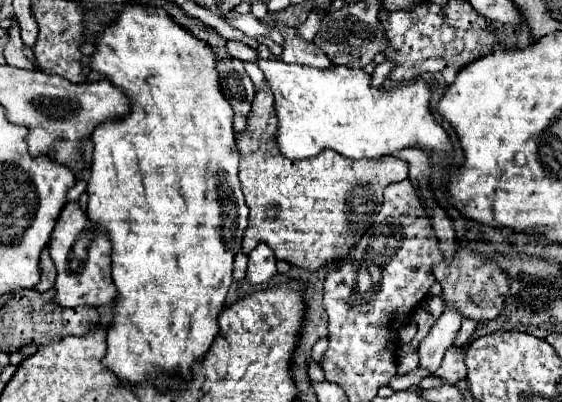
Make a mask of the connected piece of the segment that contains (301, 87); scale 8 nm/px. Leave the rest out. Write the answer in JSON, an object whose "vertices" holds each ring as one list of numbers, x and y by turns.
{"vertices":[[259,58,257,60,259,68,263,70,267,82,271,84,271,90,273,90,273,96,275,96,275,112,277,112,277,118,279,118,279,130,277,130,277,142,279,142,279,150,283,156,287,158,311,158,311,156,317,156,323,148,331,148,347,158,379,158,379,156,387,156,387,154,395,154,403,148,423,148,423,150,429,150,429,152,443,152,447,156,453,154,453,144,445,132,445,128,435,120,435,116,431,114,431,108,429,108,429,102,431,102,431,88,425,80,415,80,413,84,407,84,407,86,397,86,397,88,391,88,391,90,385,90,385,88,375,88,371,84,371,74,363,72,361,68,355,70,355,68,347,68,347,66,329,66,329,68,311,68,311,66,303,66,303,64,285,64,281,60,263,60]]}

